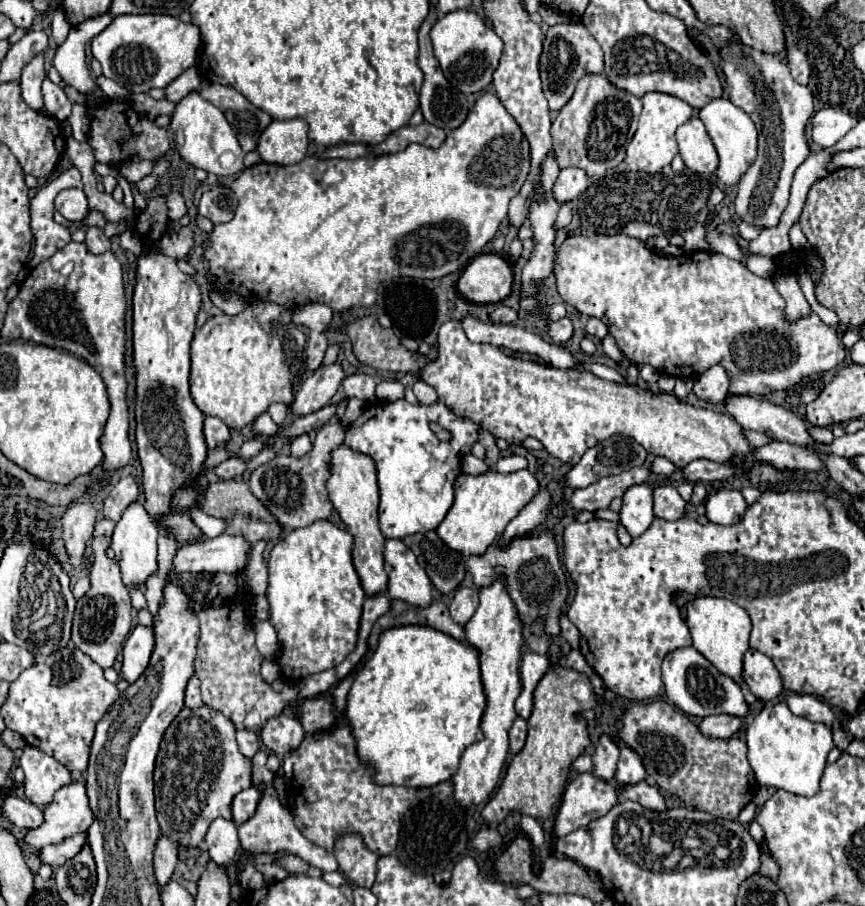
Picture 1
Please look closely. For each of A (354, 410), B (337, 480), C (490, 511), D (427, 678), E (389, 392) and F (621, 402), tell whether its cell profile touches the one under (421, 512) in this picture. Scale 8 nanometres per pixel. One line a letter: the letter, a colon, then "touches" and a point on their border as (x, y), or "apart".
A: touches (357, 417)
B: touches (376, 481)
C: touches (452, 503)
D: apart
E: touches (388, 400)
F: touches (461, 415)

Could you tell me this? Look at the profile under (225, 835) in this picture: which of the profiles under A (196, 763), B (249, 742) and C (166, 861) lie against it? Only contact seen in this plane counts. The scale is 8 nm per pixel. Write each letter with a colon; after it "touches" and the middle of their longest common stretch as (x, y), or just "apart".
A: touches (210, 823)
B: apart
C: apart

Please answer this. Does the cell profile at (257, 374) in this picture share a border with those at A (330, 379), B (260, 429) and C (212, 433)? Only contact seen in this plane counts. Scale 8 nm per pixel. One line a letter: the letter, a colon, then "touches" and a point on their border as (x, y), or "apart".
A: touches (293, 396)
B: touches (259, 415)
C: touches (220, 419)

